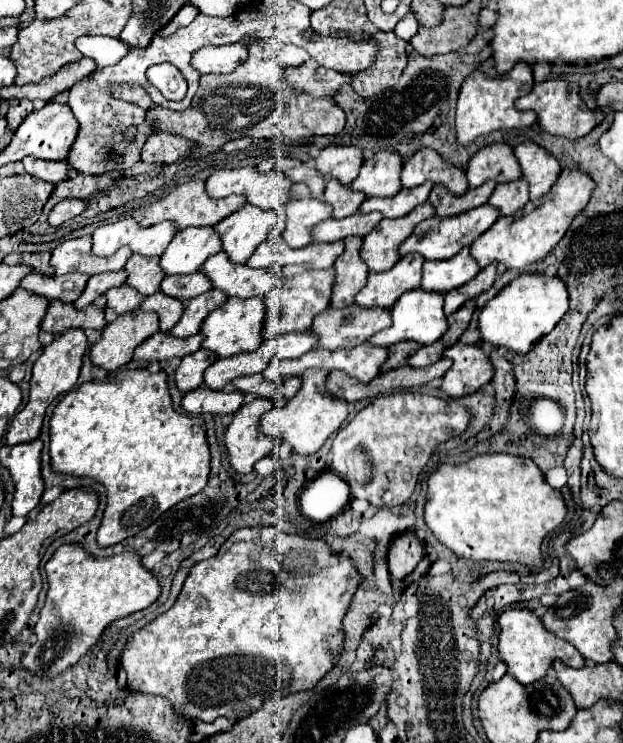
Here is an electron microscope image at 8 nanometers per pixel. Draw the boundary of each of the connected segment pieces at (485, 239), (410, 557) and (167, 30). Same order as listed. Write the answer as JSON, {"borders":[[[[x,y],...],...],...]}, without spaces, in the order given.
{"borders":[[[[562,170],[556,184],[550,192],[540,198],[536,204],[528,202],[524,212],[510,222],[510,218],[500,218],[470,246],[472,258],[480,268],[486,268],[492,262],[504,264],[506,270],[524,270],[526,266],[544,260],[554,246],[564,238],[574,216],[584,210],[594,190],[594,182],[582,170]]],[[[412,532],[396,536],[396,540],[390,544],[386,558],[390,578],[406,578],[422,558],[424,558],[424,544],[416,540]]],[[[184,4],[180,10],[178,10],[178,14],[162,28],[162,30],[158,30],[156,32],[156,36],[170,36],[170,34],[174,34],[178,28],[182,28],[182,26],[188,26],[192,20],[194,20],[194,16],[196,16],[198,12],[196,12],[196,8],[192,8],[192,4]]]]}

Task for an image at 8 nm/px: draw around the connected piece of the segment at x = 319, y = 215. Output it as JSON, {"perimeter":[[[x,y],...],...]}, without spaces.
{"perimeter":[[[302,184],[298,190],[286,202],[286,228],[282,236],[290,248],[310,244],[310,230],[330,218],[330,208],[322,200],[312,198]]]}

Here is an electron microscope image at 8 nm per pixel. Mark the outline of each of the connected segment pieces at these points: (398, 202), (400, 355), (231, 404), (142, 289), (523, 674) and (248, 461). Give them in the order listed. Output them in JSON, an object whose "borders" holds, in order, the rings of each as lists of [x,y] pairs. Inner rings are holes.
{"borders":[[[[420,184],[420,188],[402,188],[400,194],[396,194],[392,200],[364,200],[360,206],[360,214],[368,212],[382,212],[384,218],[402,218],[410,214],[416,206],[424,204],[428,200],[428,194],[432,190],[432,184]]],[[[400,342],[400,344],[390,346],[388,348],[388,358],[386,358],[386,362],[384,362],[384,366],[382,366],[380,372],[388,372],[388,370],[392,370],[396,366],[402,366],[406,362],[406,358],[412,352],[416,352],[418,348],[420,348],[418,342]]],[[[198,388],[182,398],[182,410],[188,414],[234,414],[244,402],[240,392],[212,392],[208,388]]],[[[130,256],[124,270],[128,274],[126,284],[138,290],[142,296],[154,294],[160,288],[160,280],[164,278],[164,272],[160,272],[160,266],[158,266],[158,258]]],[[[506,610],[498,618],[498,626],[500,626],[498,656],[508,666],[508,674],[524,686],[544,678],[546,670],[550,668],[550,664],[556,658],[562,660],[570,668],[584,666],[584,658],[580,656],[580,652],[576,652],[572,648],[572,644],[556,640],[556,636],[548,636],[548,632],[544,632],[544,626],[540,624],[540,620],[536,616],[532,616],[530,610]]],[[[254,398],[246,402],[236,414],[232,424],[224,432],[224,446],[228,452],[230,466],[238,474],[252,472],[254,462],[268,456],[280,440],[272,440],[270,436],[260,436],[258,420],[272,408],[272,400]]]]}

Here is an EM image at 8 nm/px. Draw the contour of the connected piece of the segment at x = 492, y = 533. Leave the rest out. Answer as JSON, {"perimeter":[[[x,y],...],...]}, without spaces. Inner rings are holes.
{"perimeter":[[[482,454],[464,464],[440,464],[428,478],[426,526],[460,558],[518,562],[536,568],[542,564],[542,538],[564,516],[562,494],[548,486],[532,460],[522,456]]]}

